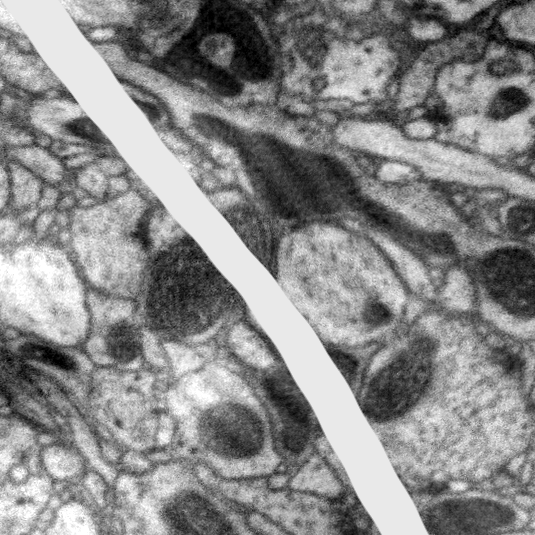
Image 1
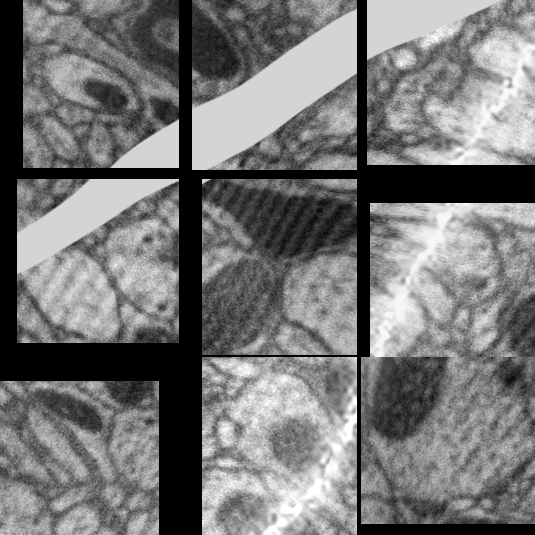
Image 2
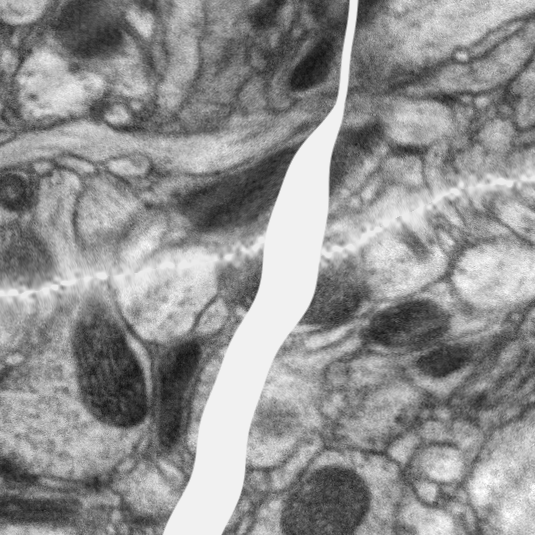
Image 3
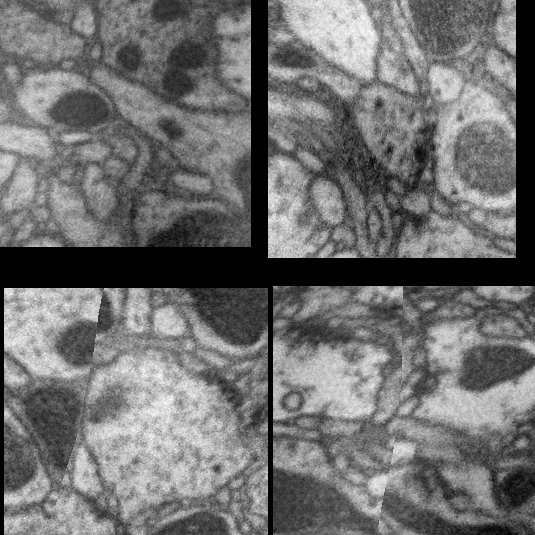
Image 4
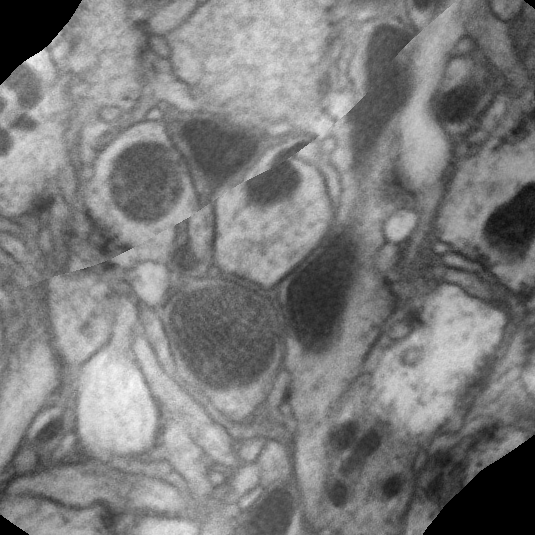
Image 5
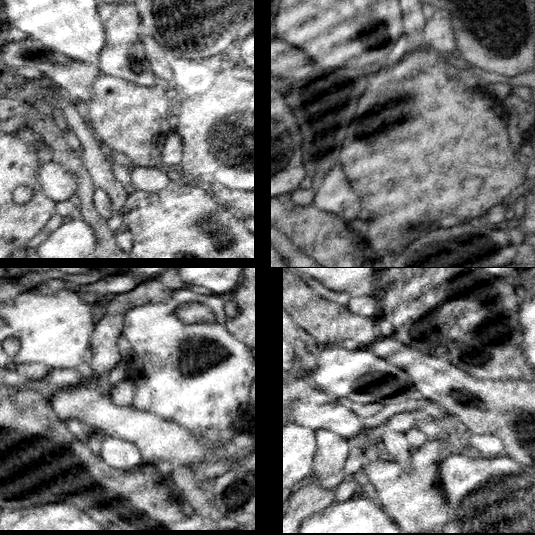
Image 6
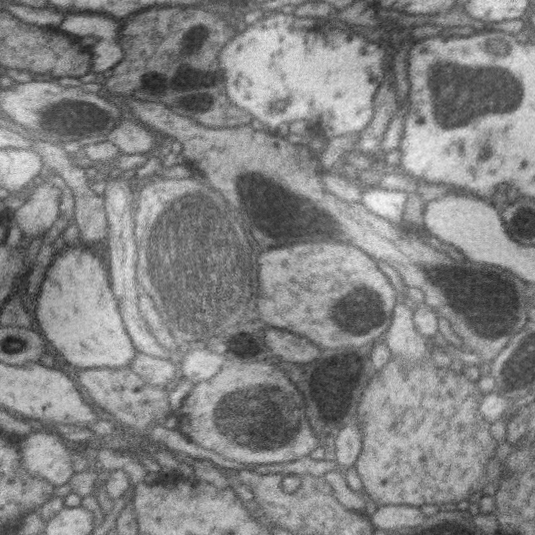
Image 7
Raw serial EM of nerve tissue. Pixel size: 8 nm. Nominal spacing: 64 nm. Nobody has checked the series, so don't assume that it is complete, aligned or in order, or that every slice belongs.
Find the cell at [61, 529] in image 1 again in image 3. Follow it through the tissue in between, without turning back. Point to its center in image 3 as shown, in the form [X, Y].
[418, 524]

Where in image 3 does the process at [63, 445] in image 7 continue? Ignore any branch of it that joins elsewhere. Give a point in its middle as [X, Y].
[444, 464]

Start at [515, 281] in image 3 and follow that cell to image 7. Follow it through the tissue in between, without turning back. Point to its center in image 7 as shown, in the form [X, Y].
[76, 305]

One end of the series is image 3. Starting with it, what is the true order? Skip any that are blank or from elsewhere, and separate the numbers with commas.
3, 2, 1, 6, 4, 5, 7

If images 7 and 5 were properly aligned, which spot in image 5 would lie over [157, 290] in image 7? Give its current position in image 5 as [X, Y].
[182, 358]

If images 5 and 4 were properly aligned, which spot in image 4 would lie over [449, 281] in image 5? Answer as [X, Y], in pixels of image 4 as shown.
[373, 418]

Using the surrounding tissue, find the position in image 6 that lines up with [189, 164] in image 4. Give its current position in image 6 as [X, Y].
[480, 429]

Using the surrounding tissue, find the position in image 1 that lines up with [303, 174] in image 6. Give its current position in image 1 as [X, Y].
[279, 459]

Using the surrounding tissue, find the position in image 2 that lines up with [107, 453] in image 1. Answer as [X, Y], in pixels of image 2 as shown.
[117, 502]

